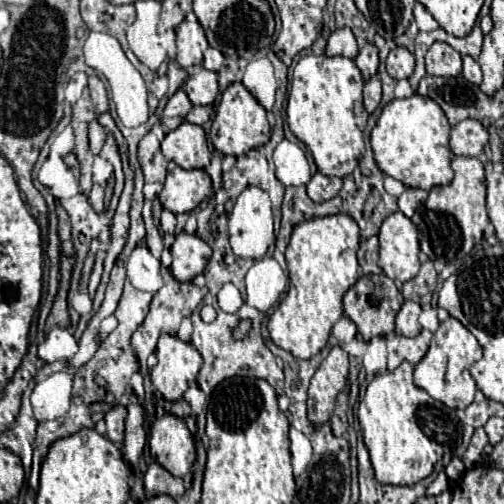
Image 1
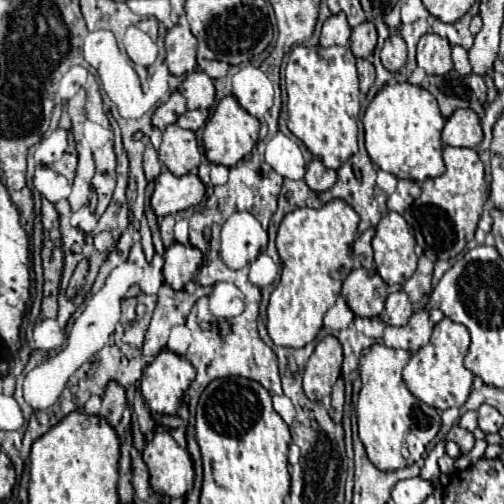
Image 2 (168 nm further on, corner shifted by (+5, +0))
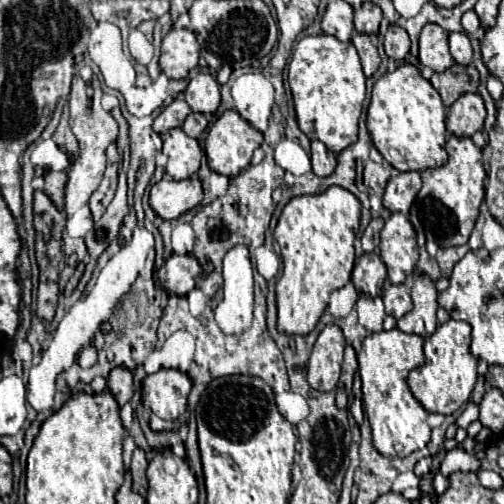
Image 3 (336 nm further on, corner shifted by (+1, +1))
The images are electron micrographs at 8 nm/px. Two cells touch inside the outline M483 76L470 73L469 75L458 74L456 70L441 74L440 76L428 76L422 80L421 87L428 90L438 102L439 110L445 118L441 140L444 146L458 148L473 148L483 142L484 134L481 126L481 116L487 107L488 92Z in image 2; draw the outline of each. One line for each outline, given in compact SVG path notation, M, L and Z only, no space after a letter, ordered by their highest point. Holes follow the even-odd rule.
M452 69L451 72L440 76L426 75L421 87L436 98L445 119L460 109L474 110L476 114L482 116L488 105L486 98L488 90L484 81L483 76L479 74L463 75Z
M455 110L454 114L445 119L441 134L444 146L477 149L483 139L481 116L474 110Z

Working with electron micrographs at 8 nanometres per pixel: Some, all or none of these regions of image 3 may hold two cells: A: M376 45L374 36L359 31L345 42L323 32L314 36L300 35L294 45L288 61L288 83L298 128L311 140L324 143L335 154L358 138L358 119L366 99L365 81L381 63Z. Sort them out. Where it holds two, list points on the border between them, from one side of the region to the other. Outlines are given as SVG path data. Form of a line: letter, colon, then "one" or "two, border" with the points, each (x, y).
A: two, border (351, 40), (350, 42), (357, 52), (365, 78)

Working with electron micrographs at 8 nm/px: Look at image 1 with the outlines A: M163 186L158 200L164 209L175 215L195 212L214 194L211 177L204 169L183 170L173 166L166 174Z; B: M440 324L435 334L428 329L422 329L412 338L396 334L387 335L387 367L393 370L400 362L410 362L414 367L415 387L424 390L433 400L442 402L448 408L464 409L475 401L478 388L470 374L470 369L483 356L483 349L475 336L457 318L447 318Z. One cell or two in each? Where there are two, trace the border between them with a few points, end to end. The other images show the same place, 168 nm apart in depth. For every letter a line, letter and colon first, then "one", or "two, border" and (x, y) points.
A: one
B: two, border (433, 334), (426, 352), (414, 367)

